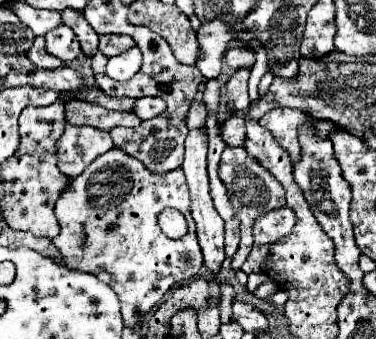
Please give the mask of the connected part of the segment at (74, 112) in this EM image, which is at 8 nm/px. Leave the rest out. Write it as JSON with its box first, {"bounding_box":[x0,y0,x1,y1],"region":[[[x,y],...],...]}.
{"bounding_box":[64,100,140,132],"region":[[[78,100],[66,102],[66,114],[64,116],[66,116],[66,122],[72,126],[92,126],[92,128],[106,130],[106,132],[110,132],[116,126],[136,128],[140,124],[140,118],[132,112],[106,110],[98,104],[78,102]]]}

